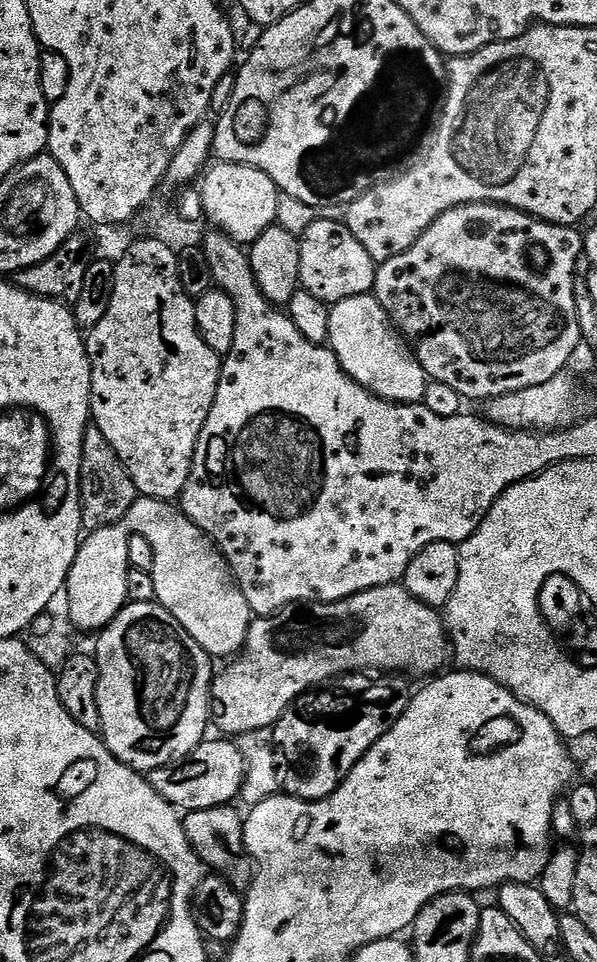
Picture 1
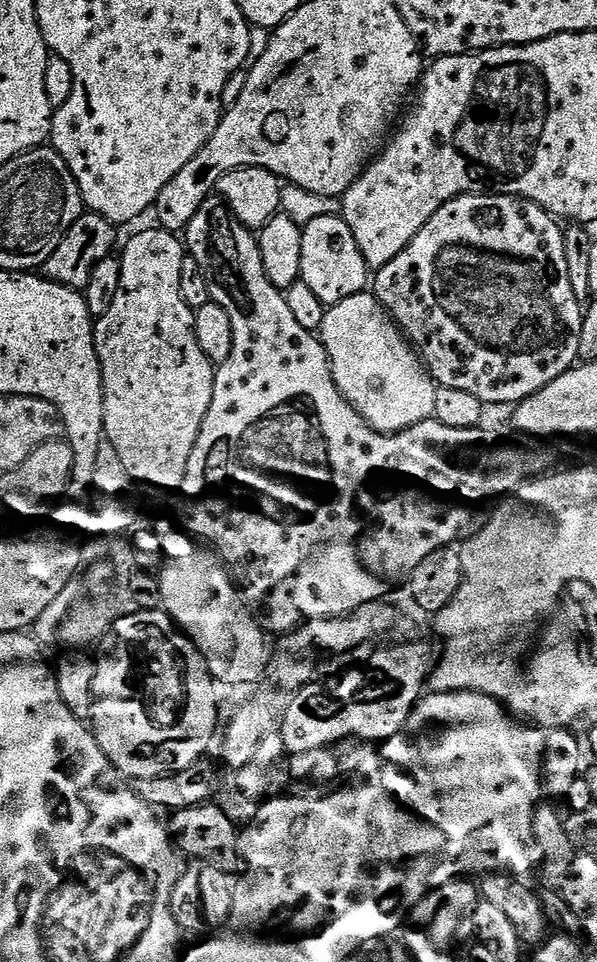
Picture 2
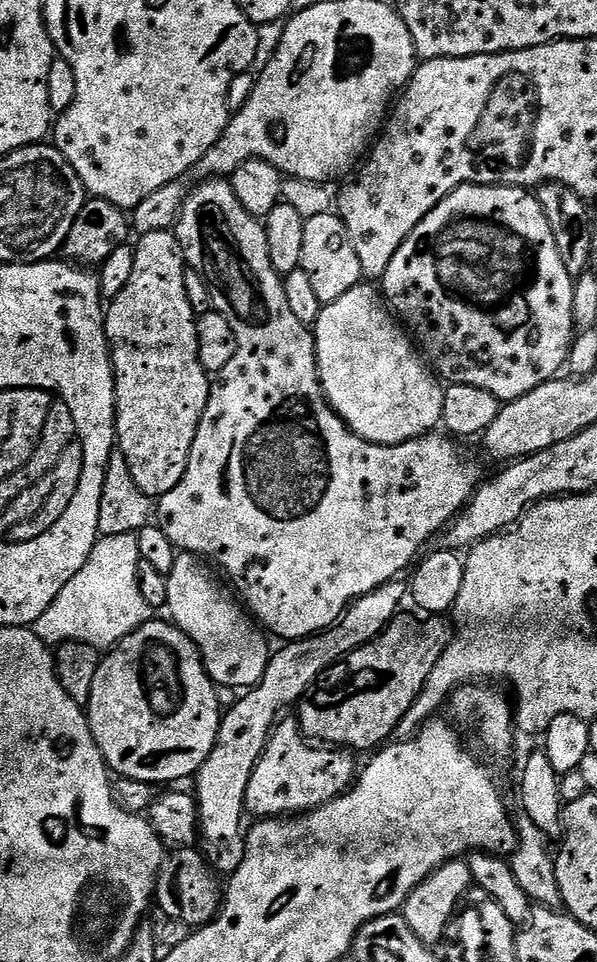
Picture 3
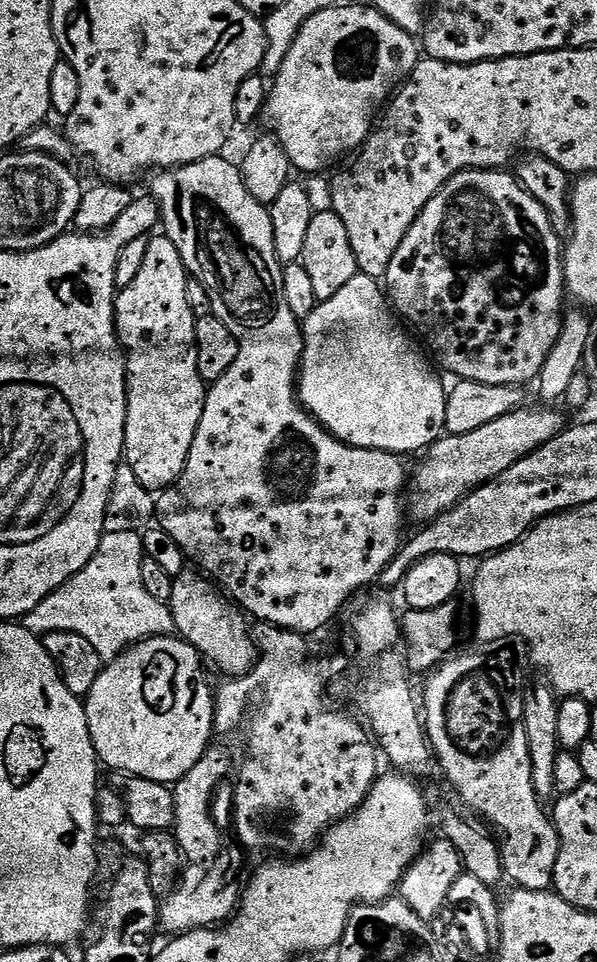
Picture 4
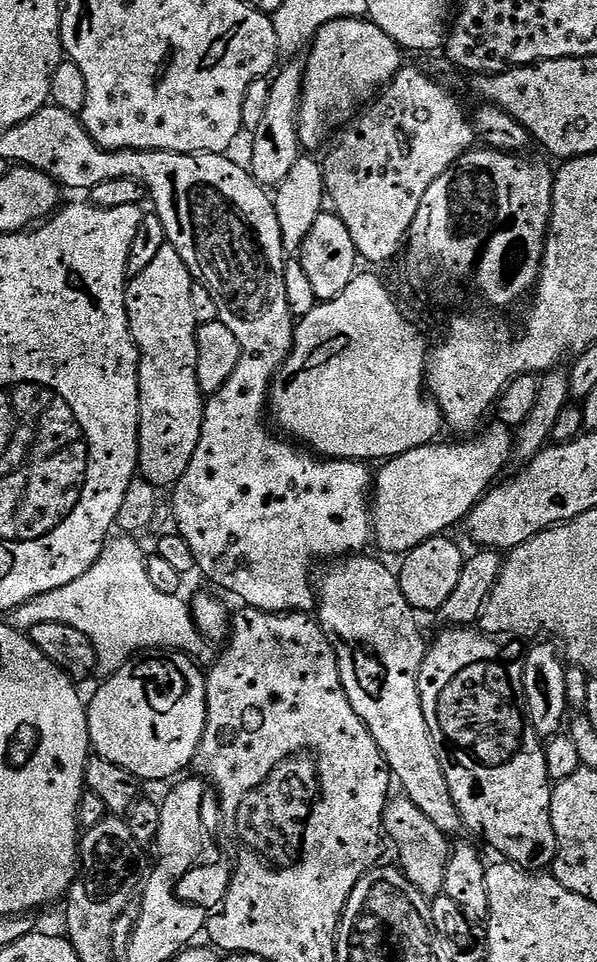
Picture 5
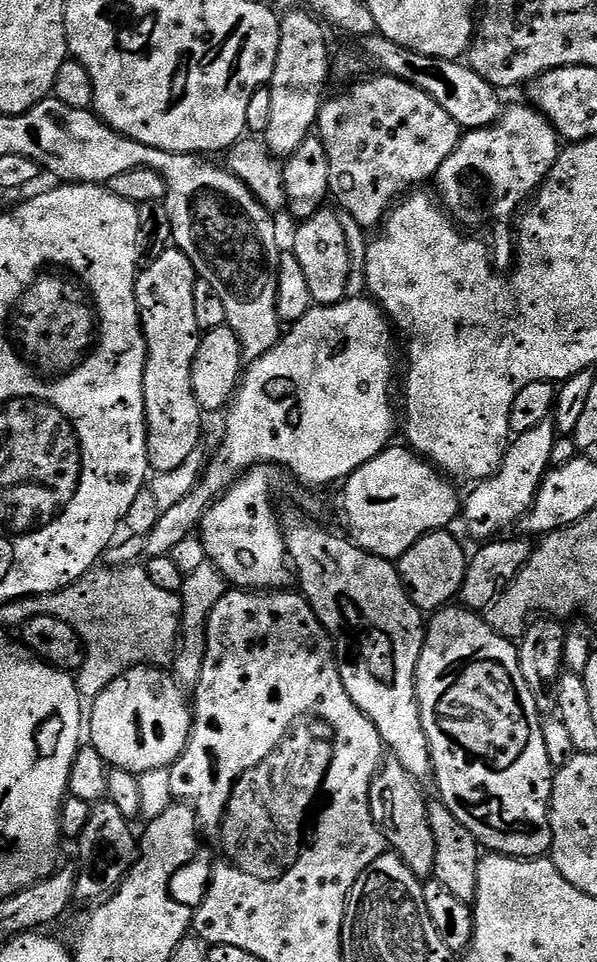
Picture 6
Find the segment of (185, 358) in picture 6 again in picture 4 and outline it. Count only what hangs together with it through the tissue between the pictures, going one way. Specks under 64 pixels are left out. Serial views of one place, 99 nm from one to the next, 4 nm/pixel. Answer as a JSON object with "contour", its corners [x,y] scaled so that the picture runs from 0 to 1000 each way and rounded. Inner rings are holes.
{"contour":[[[261,244],[248,251],[245,269],[224,293],[194,305],[194,345],[201,348],[201,358],[214,372],[214,433],[208,476],[218,489],[224,489],[231,501],[256,514],[273,511],[305,493],[312,476],[318,476],[318,464],[325,464],[325,451],[332,451],[332,439],[338,439],[345,411],[345,396],[332,389],[332,331],[318,322],[318,310],[312,310],[312,297],[318,290],[315,278],[305,272],[305,264],[298,264],[298,256],[291,256],[281,245]]]}

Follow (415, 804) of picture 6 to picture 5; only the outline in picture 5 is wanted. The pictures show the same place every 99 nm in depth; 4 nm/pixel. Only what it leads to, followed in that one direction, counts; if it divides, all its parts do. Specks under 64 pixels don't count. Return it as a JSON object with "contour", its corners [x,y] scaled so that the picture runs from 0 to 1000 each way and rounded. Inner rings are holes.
{"contour":[[[670,825],[667,830],[652,831],[643,839],[643,851],[640,853],[642,864],[657,872],[663,886],[670,889],[667,901],[677,912],[687,916],[710,931],[729,933],[744,926],[747,917],[747,900],[750,899],[750,888],[754,885],[752,870],[745,869],[693,834],[687,834],[682,827]]]}

